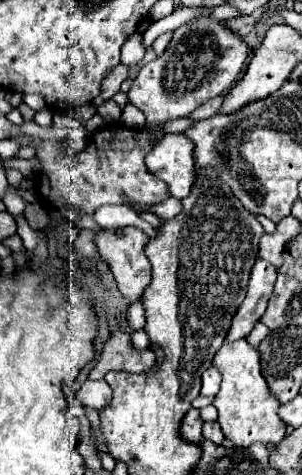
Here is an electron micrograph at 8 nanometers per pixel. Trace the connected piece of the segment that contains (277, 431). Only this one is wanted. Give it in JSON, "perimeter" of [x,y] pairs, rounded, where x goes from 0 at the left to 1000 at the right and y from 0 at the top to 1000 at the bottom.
{"perimeter":[[[811,714],[745,722],[705,756],[705,768],[725,768],[738,785],[738,806],[725,827],[712,832],[705,853],[725,865],[725,891],[758,924],[785,941],[825,941],[838,933],[924,933],[944,920],[944,891],[924,882],[917,861],[924,844],[897,832],[864,777],[858,777],[858,743]]]}

